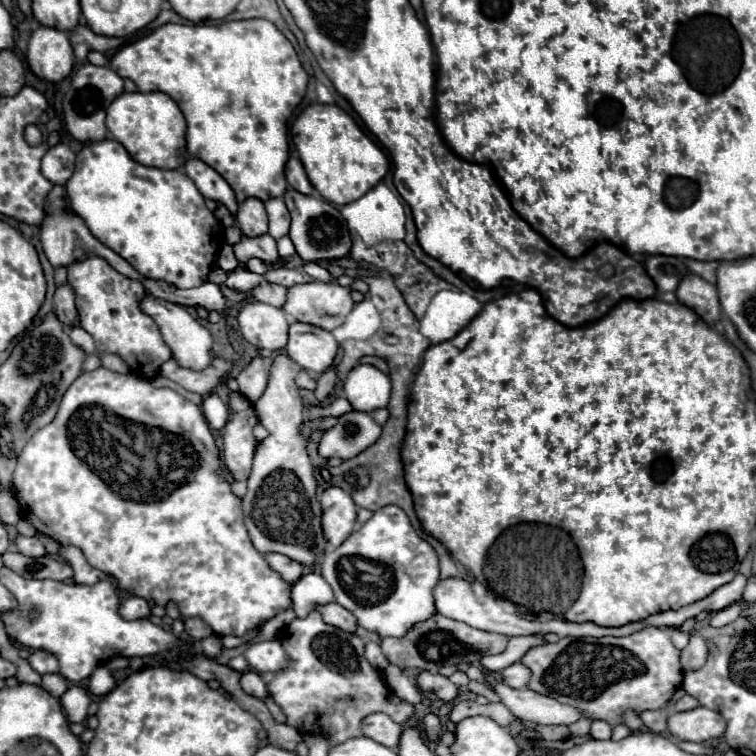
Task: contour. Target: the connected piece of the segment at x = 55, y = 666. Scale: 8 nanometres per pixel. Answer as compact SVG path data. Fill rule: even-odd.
M33 651L29 657L29 665L41 675L43 673L59 673L59 661L49 651Z

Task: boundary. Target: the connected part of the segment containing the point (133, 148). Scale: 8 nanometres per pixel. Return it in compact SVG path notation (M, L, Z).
M121 93L107 109L107 129L141 165L179 169L187 161L185 117L177 103L165 93Z

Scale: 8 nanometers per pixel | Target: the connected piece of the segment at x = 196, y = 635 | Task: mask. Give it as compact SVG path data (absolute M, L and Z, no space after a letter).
M191 617L191 619L185 619L185 633L193 639L205 639L205 637L213 635L213 629L207 623L203 623L201 619Z

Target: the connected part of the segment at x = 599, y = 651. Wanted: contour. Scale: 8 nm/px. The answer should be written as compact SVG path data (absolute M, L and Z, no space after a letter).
M645 627L641 631L635 631L625 637L563 637L557 643L545 643L531 647L521 663L531 669L531 679L527 683L529 689L555 697L557 701L565 705L573 705L585 713L583 717L583 731L587 733L593 719L603 719L609 725L617 725L621 721L621 713L625 709L635 711L647 711L647 709L661 709L665 707L671 697L675 695L675 689L681 687L683 669L679 663L679 649L673 647L669 635L665 629L657 627Z

